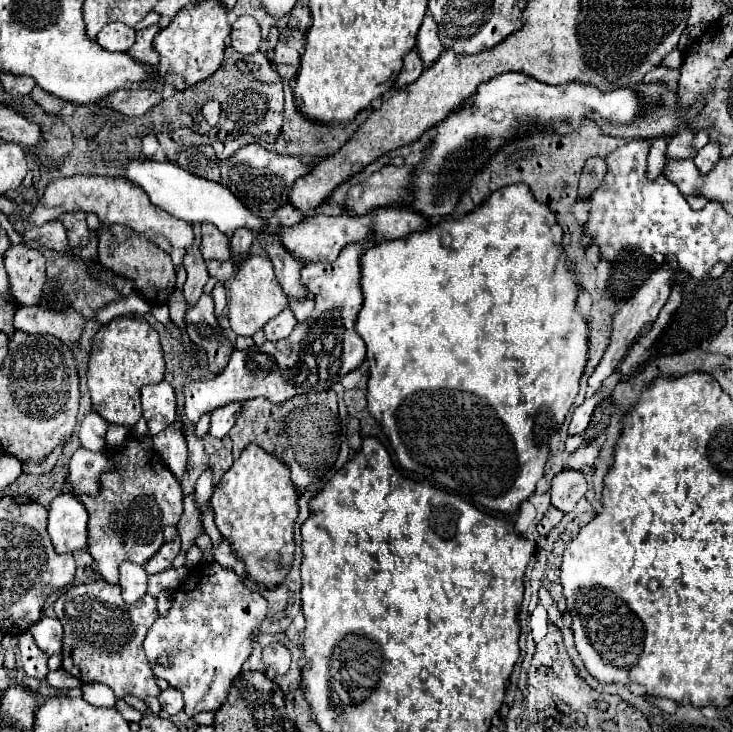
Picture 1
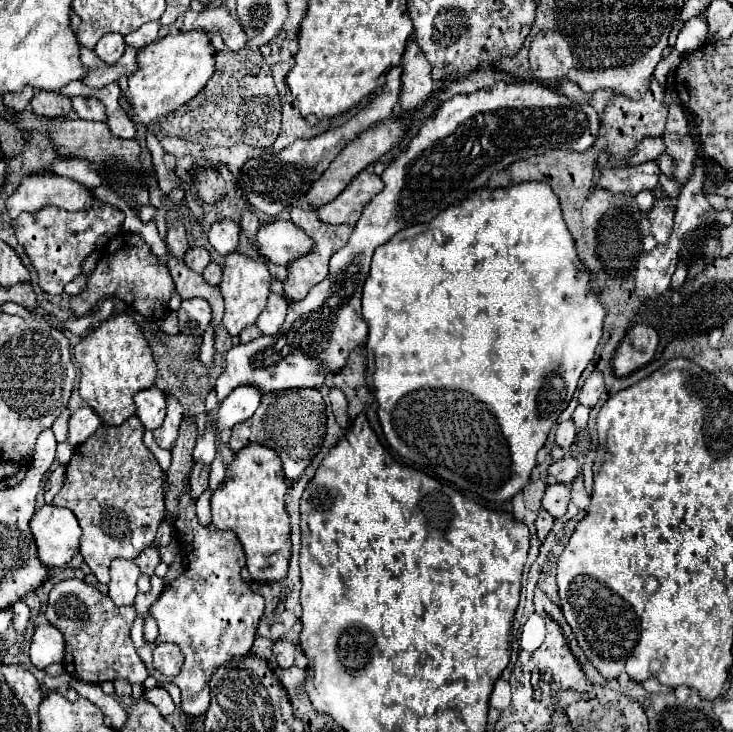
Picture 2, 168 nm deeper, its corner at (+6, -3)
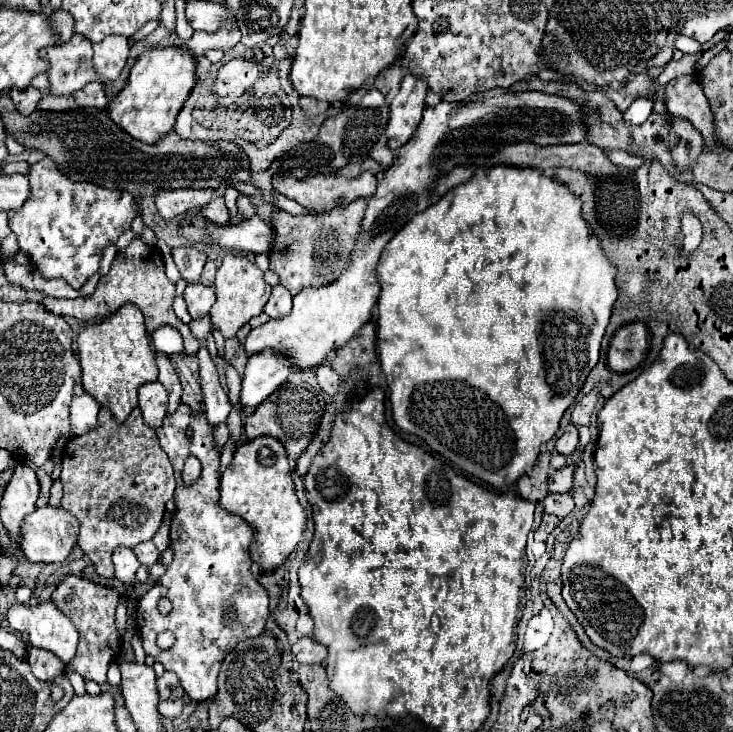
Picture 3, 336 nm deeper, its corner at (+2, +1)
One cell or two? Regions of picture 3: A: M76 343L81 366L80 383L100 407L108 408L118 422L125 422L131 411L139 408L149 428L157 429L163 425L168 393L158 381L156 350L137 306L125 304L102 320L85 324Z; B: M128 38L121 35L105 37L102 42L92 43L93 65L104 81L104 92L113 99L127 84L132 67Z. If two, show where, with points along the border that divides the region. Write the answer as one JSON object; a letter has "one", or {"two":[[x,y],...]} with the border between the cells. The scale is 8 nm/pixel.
{"A":{"two":[[157,381],[148,381],[137,390],[138,407]]},"B":{"two":[[129,61],[114,79],[109,79],[104,83]]}}

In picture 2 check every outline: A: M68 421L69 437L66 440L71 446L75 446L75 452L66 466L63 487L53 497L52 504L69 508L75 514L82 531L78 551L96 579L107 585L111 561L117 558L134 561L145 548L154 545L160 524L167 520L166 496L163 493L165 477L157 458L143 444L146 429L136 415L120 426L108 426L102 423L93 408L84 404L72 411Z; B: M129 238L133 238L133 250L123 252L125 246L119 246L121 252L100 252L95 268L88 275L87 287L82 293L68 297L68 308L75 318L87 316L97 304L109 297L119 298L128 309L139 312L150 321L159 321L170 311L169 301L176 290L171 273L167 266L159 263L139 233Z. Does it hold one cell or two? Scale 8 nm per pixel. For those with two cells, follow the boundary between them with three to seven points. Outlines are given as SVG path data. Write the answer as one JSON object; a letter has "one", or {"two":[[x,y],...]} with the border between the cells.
{"A":{"two":[[102,423],[92,434],[75,447]]},"B":"one"}

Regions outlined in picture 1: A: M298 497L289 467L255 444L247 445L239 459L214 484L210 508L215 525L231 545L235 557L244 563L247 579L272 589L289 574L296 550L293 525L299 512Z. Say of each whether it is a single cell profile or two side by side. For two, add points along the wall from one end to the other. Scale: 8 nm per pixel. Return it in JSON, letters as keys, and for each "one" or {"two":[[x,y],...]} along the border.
{"A":"one"}

